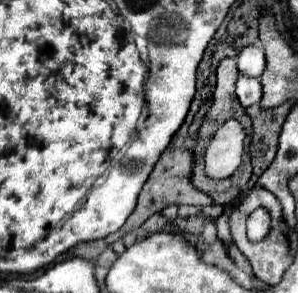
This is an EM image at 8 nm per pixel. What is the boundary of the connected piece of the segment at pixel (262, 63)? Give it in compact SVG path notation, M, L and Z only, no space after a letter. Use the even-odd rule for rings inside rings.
M250 45L246 49L240 51L240 55L236 57L238 63L238 71L244 77L254 77L260 79L264 69L266 69L266 57L264 57L264 49L258 45Z

